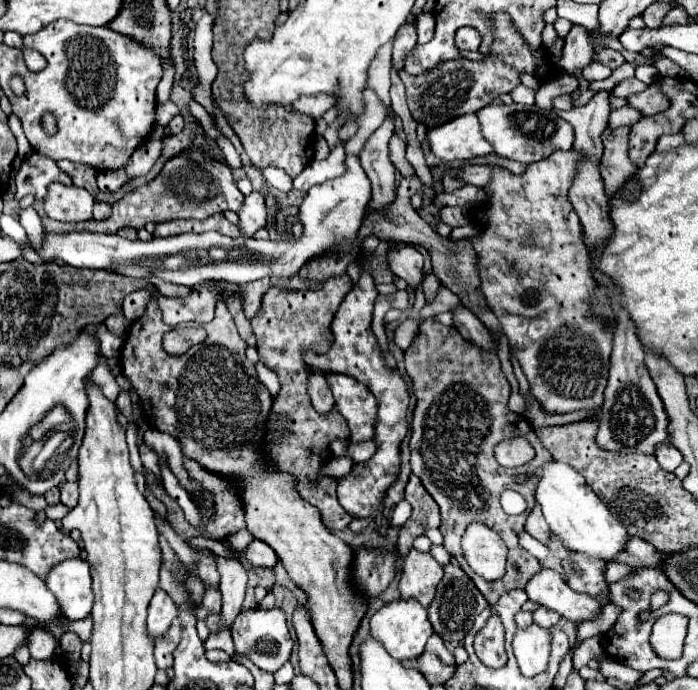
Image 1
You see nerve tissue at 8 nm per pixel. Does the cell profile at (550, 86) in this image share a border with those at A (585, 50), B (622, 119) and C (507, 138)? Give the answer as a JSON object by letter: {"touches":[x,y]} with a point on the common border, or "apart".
{"A":{"touches":[566,73]},"B":"apart","C":{"touches":[543,108]}}

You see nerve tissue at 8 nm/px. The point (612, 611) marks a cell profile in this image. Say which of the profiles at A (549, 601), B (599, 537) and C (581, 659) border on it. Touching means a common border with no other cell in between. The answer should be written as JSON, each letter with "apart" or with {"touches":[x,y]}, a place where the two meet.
{"A":{"touches":[590,619]},"B":"apart","C":{"touches":[591,636]}}

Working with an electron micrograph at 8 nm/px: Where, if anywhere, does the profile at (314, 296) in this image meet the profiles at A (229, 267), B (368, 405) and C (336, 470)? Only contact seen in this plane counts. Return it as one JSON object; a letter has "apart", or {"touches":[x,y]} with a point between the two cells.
{"A":{"touches":[322,254]},"B":{"touches":[345,421]},"C":{"touches":[326,475]}}

